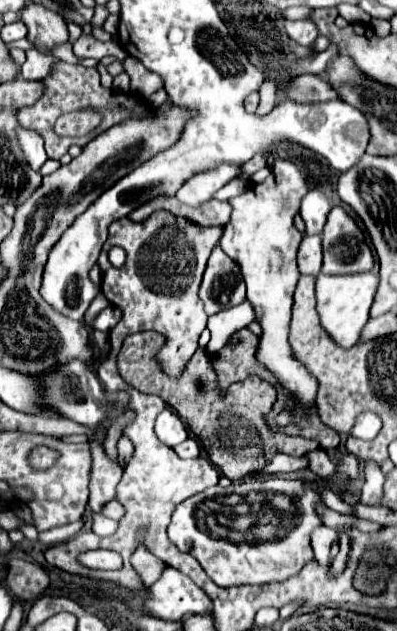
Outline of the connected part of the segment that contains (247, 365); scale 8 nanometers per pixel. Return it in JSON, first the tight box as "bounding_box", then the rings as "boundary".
{"bounding_box":[213,328,283,390],"boundary":[[[247,328],[231,336],[229,344],[221,350],[221,354],[213,358],[213,368],[219,376],[221,388],[233,382],[241,382],[253,374],[273,382],[277,390],[283,388],[273,372],[269,372],[265,366],[257,366],[257,356],[255,356],[257,348],[259,348],[259,336],[255,336]]]}

